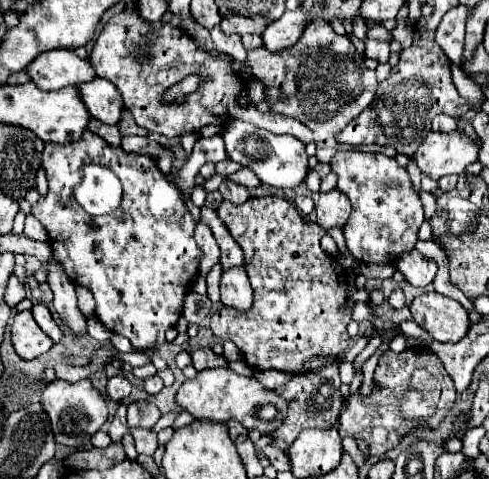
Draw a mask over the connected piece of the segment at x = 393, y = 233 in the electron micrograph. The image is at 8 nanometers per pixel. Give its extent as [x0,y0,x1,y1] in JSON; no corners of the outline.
[331,150,423,264]

